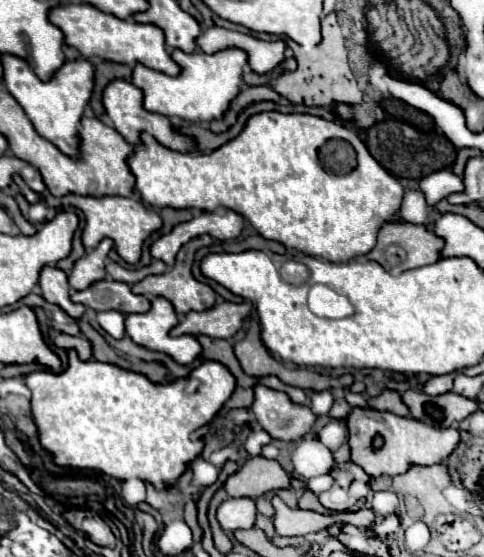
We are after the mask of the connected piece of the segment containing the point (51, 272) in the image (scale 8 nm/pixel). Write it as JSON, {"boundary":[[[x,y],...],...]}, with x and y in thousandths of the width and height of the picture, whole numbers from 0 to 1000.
{"boundary":[[[89,479],[85,483],[85,501],[81,501],[81,515],[85,515],[85,530],[101,540],[122,548],[126,555],[134,555],[151,573],[163,573],[176,558],[171,548],[159,548],[143,537],[143,508],[138,508],[138,494],[118,483],[118,479]]]}

